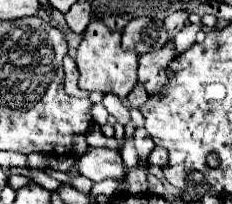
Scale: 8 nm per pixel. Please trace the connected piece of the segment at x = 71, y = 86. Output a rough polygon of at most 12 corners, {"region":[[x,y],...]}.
{"region":[[64,59],[66,93],[72,97],[90,95],[78,87],[78,67]]}

